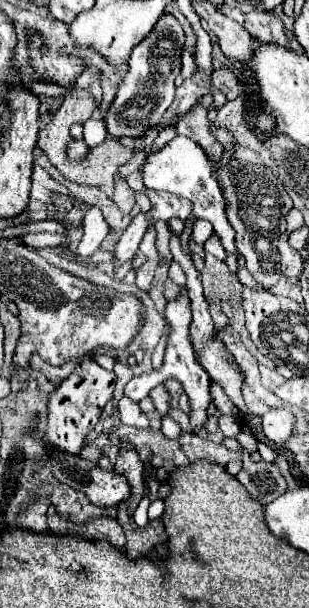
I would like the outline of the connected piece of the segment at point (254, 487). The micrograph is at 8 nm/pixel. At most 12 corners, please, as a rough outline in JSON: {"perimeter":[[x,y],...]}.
{"perimeter":[[250,461],[236,479],[262,505],[288,489],[276,463]]}

